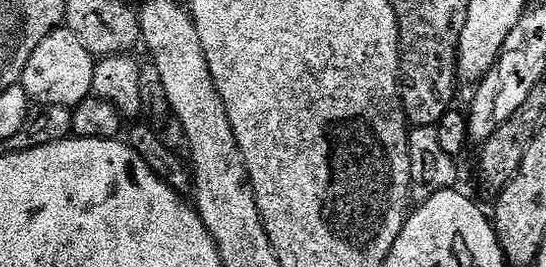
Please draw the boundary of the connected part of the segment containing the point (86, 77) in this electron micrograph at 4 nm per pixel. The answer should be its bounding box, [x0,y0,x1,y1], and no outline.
[20,26,96,110]

